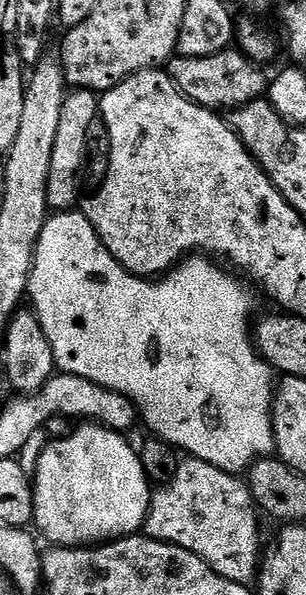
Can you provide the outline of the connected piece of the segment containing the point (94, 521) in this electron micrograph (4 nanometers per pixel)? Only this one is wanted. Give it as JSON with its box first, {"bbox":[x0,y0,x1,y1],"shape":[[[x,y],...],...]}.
{"bbox":[31,424,151,546],"shape":[[[81,424],[65,438],[54,438],[46,445],[45,451],[39,456],[37,473],[31,478],[33,483],[33,522],[41,529],[42,535],[40,534],[40,537],[42,539],[45,537],[53,546],[88,546],[90,544],[104,544],[118,538],[128,538],[136,535],[144,527],[149,510],[151,483],[145,474],[140,453],[125,438],[128,437],[124,433],[108,430],[100,424]]]}

